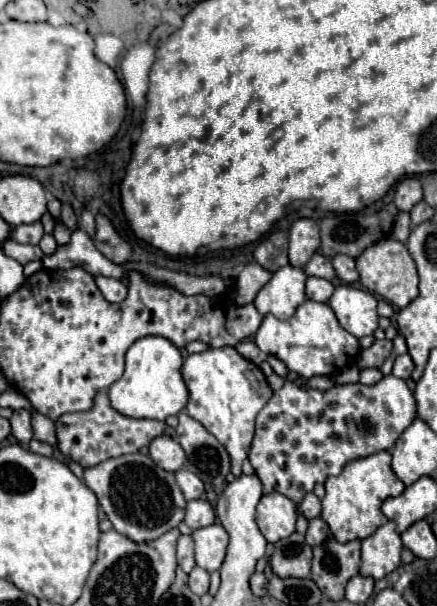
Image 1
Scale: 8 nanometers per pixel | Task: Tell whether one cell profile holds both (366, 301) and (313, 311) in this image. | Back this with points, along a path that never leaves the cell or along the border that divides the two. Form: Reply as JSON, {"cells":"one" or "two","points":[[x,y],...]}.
{"cells":"two","points":[[328,303],[330,308],[334,310],[340,326],[359,339]]}

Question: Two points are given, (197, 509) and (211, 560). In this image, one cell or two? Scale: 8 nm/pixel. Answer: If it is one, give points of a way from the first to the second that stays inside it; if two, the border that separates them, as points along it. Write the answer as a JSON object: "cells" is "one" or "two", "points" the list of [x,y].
{"cells":"two","points":[[193,531],[200,528],[205,528],[206,526],[211,526],[212,524],[214,524],[214,522],[217,521]]}

